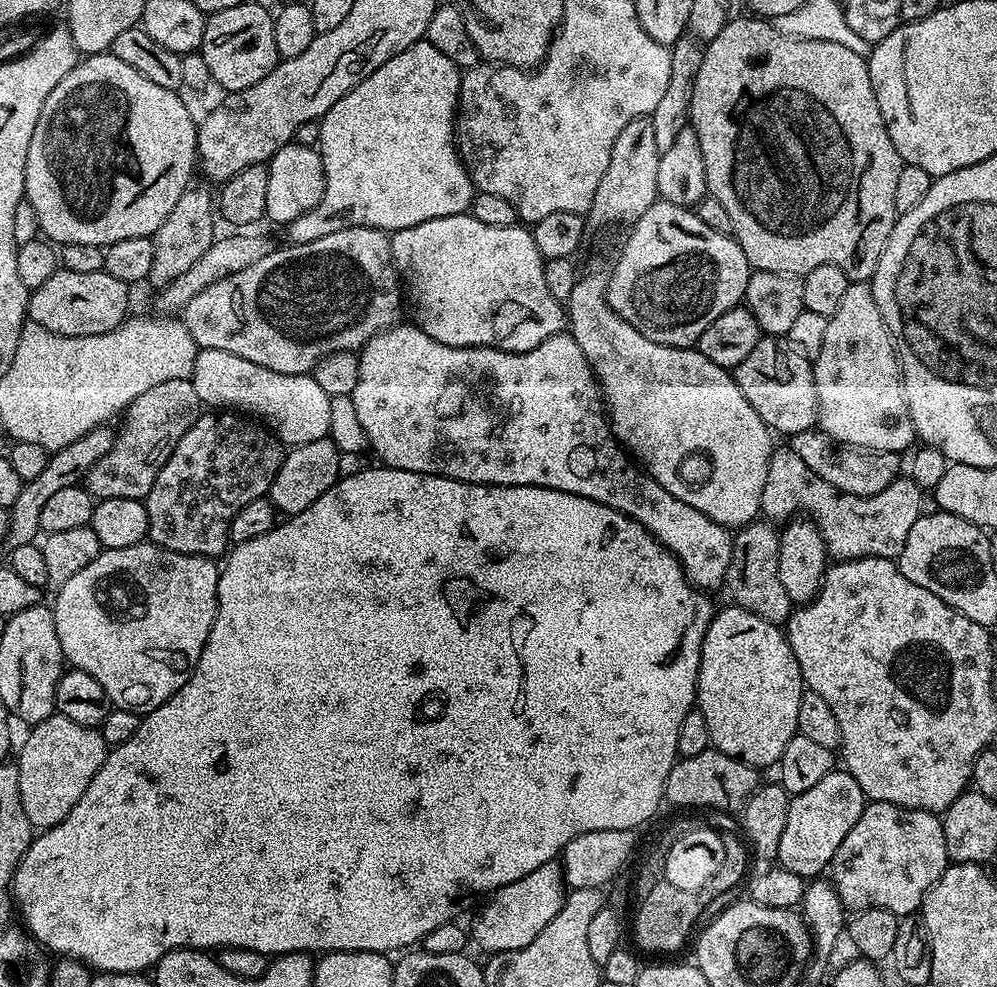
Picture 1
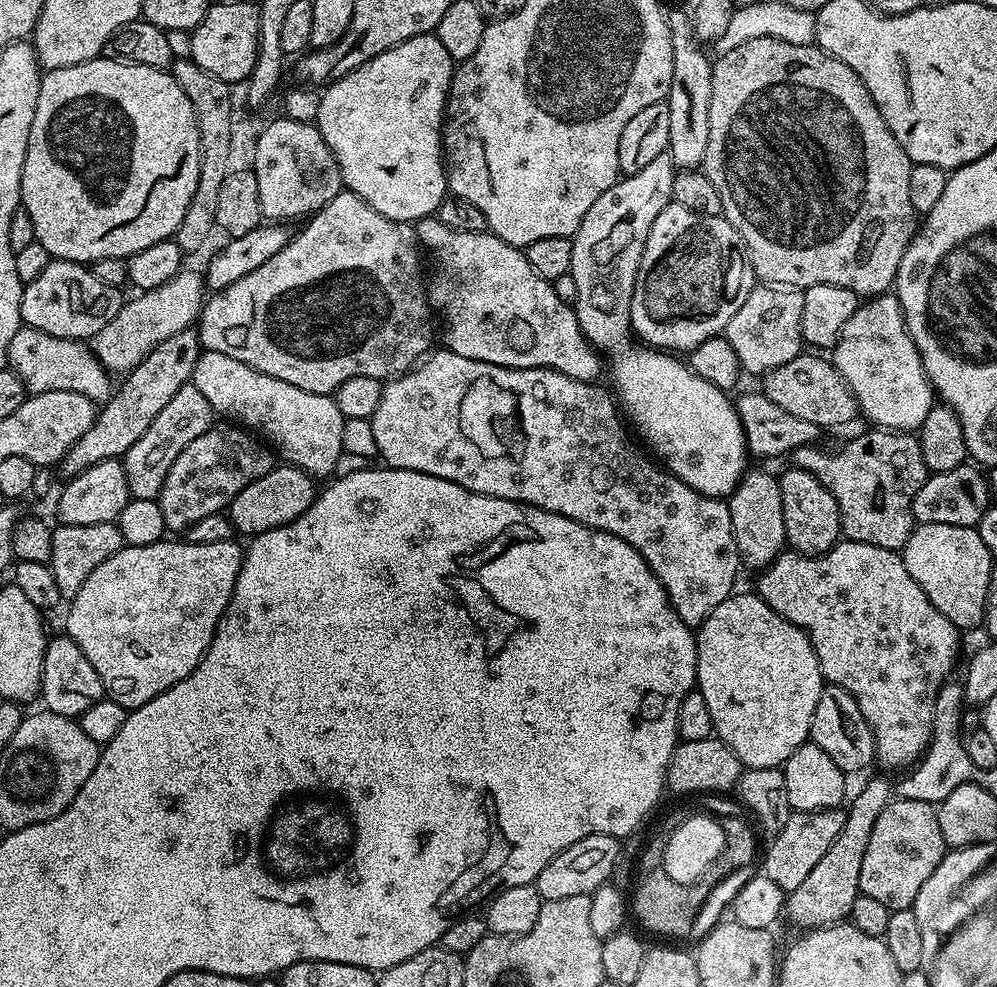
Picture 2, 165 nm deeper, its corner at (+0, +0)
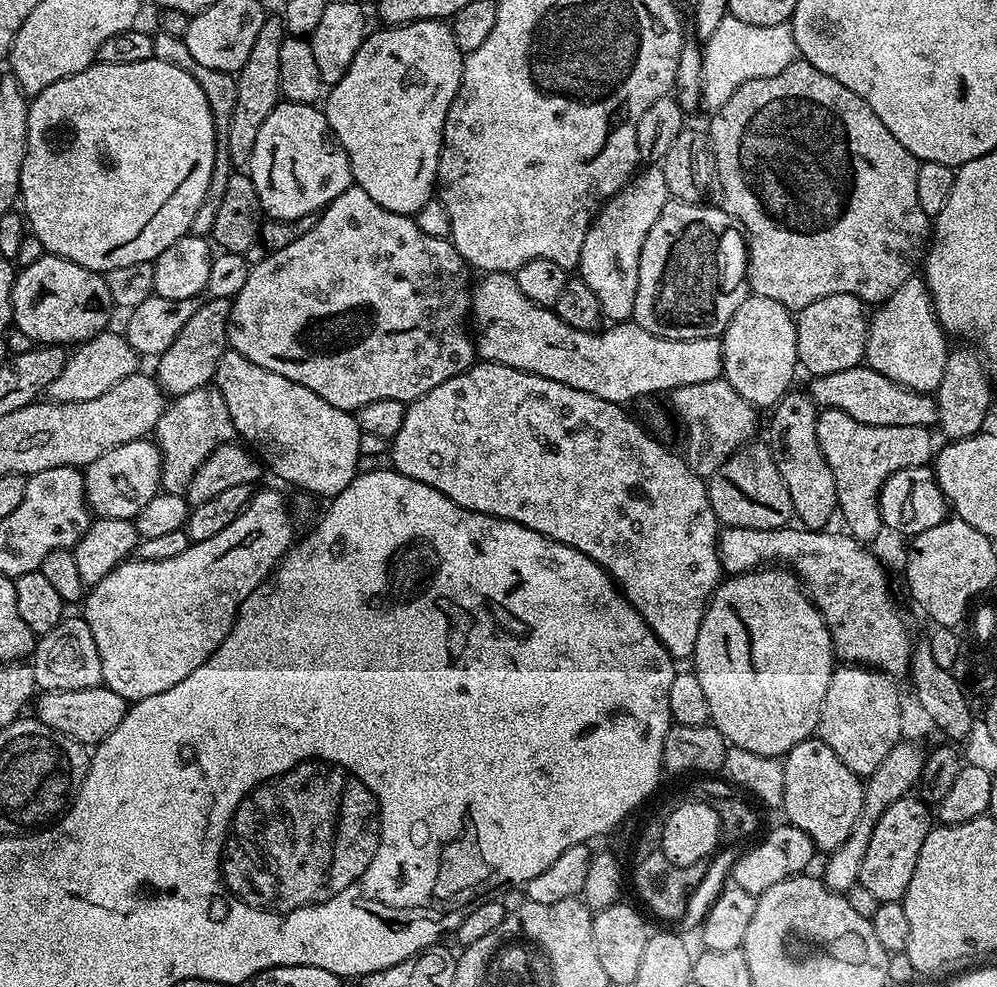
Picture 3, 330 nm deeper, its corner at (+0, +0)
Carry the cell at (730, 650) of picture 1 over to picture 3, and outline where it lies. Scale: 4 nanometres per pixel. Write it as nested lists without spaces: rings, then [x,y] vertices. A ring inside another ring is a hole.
[[[765,566],[756,569],[755,572],[744,572],[740,576],[728,576],[712,593],[712,599],[708,602],[708,609],[704,611],[704,617],[698,630],[698,642],[694,653],[695,660],[694,671],[698,682],[702,685],[702,691],[706,693],[706,703],[710,706],[708,719],[711,727],[718,729],[731,747],[750,750],[750,754],[780,758],[794,746],[798,746],[798,742],[809,739],[815,733],[818,718],[822,714],[822,702],[826,699],[826,689],[830,686],[834,667],[834,653],[830,630],[826,626],[822,614],[814,606],[814,602],[810,599],[808,593],[804,591],[795,572],[783,566]]]

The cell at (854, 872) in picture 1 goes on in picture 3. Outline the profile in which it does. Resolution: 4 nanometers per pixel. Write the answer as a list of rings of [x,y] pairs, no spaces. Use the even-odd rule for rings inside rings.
[[[909,794],[894,802],[878,818],[874,826],[874,834],[870,834],[870,842],[866,846],[866,858],[862,858],[859,884],[866,886],[874,898],[885,904],[891,900],[903,901],[906,890],[910,886],[910,878],[914,878],[914,866],[918,866],[918,854],[922,850],[922,842],[926,842],[926,834],[934,826],[934,816],[924,800]]]

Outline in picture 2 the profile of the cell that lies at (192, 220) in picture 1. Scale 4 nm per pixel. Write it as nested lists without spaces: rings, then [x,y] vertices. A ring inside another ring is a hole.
[[[173,59],[170,65],[172,76],[182,86],[186,98],[190,98],[190,106],[194,106],[194,118],[198,126],[198,142],[200,143],[200,173],[198,174],[198,190],[194,190],[194,198],[190,198],[190,206],[186,210],[186,218],[178,226],[174,237],[181,252],[196,252],[214,232],[216,211],[218,210],[218,189],[222,186],[222,178],[230,170],[228,164],[232,160],[232,92],[233,85],[222,82],[222,78],[214,78],[210,70],[202,70],[192,60]]]

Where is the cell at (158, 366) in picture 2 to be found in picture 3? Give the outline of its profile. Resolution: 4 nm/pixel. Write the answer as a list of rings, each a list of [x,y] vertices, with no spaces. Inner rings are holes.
[[[208,298],[201,303],[200,309],[194,314],[190,314],[190,322],[186,322],[186,326],[182,326],[182,330],[178,330],[178,338],[174,338],[174,342],[170,342],[170,350],[166,350],[155,361],[156,372],[154,371],[154,379],[169,397],[175,398],[186,394],[190,390],[198,390],[199,388],[207,388],[216,379],[216,371],[218,370],[218,362],[222,358],[224,352],[229,351],[228,347],[228,310],[230,304],[224,298]]]

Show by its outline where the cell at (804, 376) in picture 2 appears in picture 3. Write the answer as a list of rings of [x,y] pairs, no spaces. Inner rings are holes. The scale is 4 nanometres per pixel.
[[[867,366],[817,376],[811,383],[810,395],[817,406],[842,410],[842,414],[850,414],[854,422],[866,422],[866,426],[922,426],[931,429],[938,418],[935,395],[903,388]]]

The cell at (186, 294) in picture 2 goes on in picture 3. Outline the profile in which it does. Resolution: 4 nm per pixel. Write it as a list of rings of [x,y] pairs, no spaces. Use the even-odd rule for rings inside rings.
[[[105,330],[94,338],[84,341],[69,355],[66,366],[54,382],[50,382],[46,396],[49,401],[57,404],[66,402],[86,402],[86,398],[98,398],[106,394],[122,378],[133,376],[138,371],[138,357],[136,351],[130,346],[127,335],[120,336],[113,330]]]

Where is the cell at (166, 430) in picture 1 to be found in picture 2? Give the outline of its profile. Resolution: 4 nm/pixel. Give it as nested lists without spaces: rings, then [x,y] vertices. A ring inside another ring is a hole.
[[[191,382],[183,384],[178,394],[174,394],[174,398],[170,398],[170,402],[166,402],[165,408],[156,415],[154,422],[150,422],[146,434],[142,434],[142,438],[138,438],[138,442],[134,442],[134,446],[130,446],[122,457],[129,497],[133,500],[157,499],[162,482],[166,482],[166,474],[170,474],[170,466],[174,466],[174,458],[178,458],[178,454],[182,454],[182,450],[186,450],[186,446],[198,438],[198,434],[213,427],[212,419],[214,413],[210,402],[206,402],[206,398]]]

